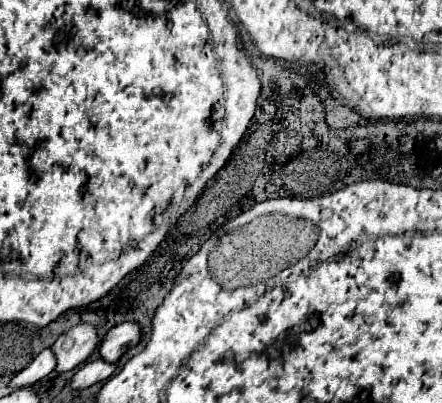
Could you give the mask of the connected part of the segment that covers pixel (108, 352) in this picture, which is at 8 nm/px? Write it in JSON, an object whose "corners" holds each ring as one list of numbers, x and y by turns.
{"corners":[[122,323,112,327,106,337,102,339,98,351,100,351,100,359,104,359,106,363,116,363,122,353,134,345,138,345,140,341,140,325,138,323]]}

